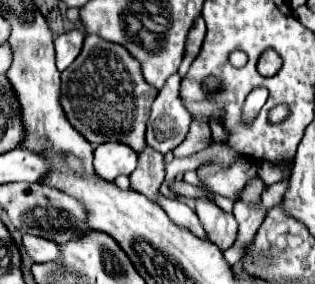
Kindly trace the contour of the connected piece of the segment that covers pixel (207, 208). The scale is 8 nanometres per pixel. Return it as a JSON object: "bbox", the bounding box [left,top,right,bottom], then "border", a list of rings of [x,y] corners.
{"bbox":[196,201,238,251],"border":[[[196,201],[196,215],[206,231],[208,241],[218,245],[218,249],[226,251],[230,245],[234,245],[238,223],[232,213],[224,213],[210,201]]]}

